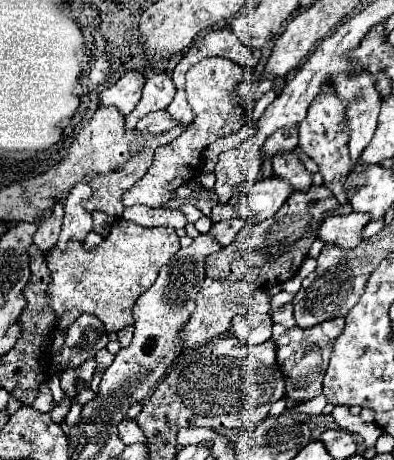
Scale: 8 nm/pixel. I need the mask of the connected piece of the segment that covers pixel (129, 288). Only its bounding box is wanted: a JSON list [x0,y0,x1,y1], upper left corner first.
[44,220,180,332]

